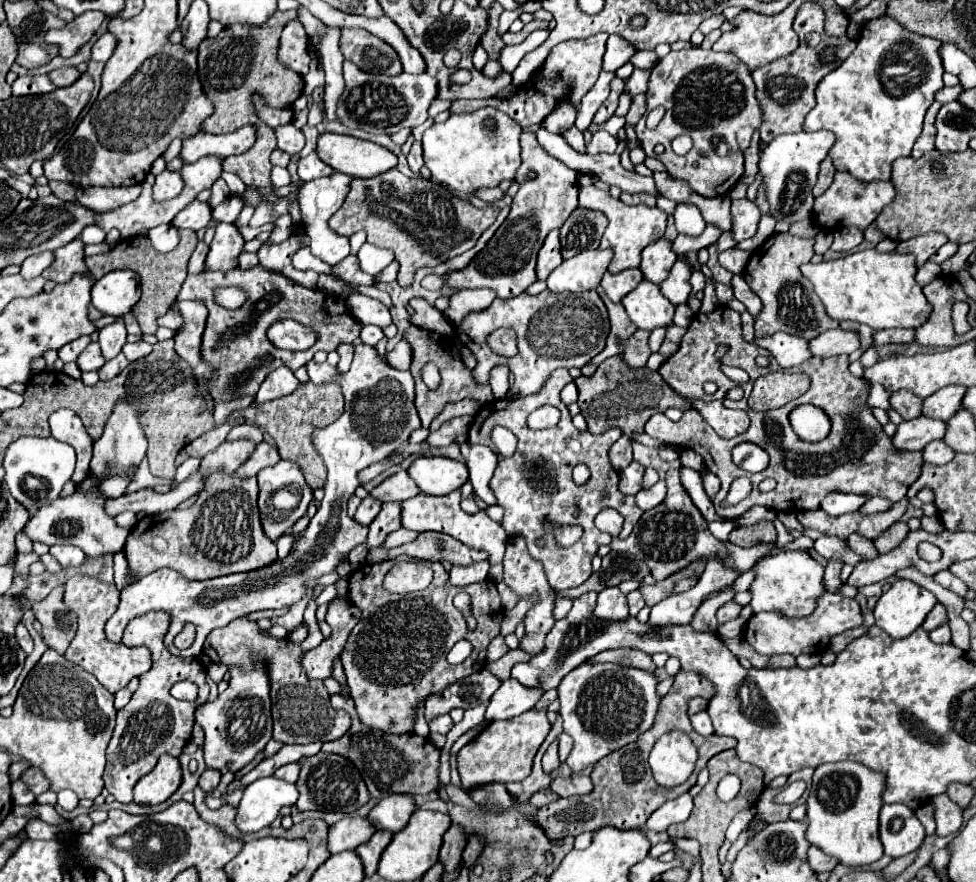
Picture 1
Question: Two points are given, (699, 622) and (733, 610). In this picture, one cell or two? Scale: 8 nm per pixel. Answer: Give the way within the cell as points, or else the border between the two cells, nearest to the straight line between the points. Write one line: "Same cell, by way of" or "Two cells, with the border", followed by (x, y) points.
Two cells, with the border (718, 624), (716, 612), (719, 610), (719, 607), (733, 600)

